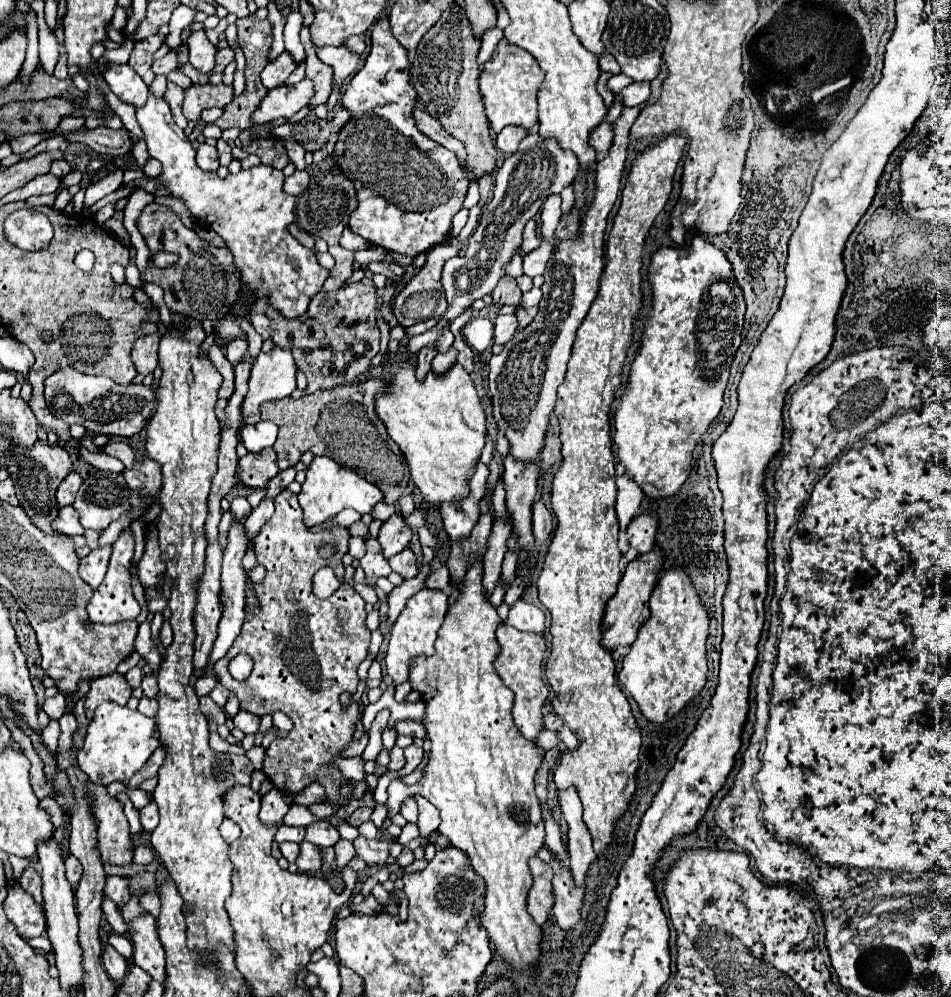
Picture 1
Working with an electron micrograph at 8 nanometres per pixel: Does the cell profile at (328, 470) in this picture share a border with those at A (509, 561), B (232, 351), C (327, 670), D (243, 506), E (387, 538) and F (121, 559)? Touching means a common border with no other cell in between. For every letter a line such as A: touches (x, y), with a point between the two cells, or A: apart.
A: apart
B: apart
C: touches (302, 511)
D: apart
E: apart
F: apart

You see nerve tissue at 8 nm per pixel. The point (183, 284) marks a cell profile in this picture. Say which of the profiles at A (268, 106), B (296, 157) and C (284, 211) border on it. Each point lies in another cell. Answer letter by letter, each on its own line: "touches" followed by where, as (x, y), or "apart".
A: apart
B: apart
C: touches (235, 268)

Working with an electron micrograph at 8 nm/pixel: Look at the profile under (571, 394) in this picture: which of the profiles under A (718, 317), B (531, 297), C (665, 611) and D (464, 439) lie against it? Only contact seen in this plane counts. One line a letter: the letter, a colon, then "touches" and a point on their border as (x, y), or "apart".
A: touches (612, 439)
B: apart
C: touches (619, 685)
D: apart

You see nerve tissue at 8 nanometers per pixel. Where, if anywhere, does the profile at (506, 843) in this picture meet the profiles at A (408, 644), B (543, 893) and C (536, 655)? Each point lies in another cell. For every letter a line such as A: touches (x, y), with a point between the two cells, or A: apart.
A: touches (434, 645)
B: touches (529, 891)
C: touches (508, 687)

